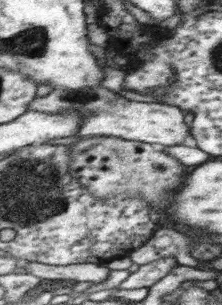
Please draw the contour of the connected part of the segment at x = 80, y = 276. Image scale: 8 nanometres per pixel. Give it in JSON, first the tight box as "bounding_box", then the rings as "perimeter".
{"bounding_box":[20,261,111,282],"perimeter":[[[20,261],[20,267],[26,269],[27,274],[45,281],[74,281],[74,282],[104,282],[111,270],[98,264],[74,264],[69,266],[53,266],[36,262]]]}

